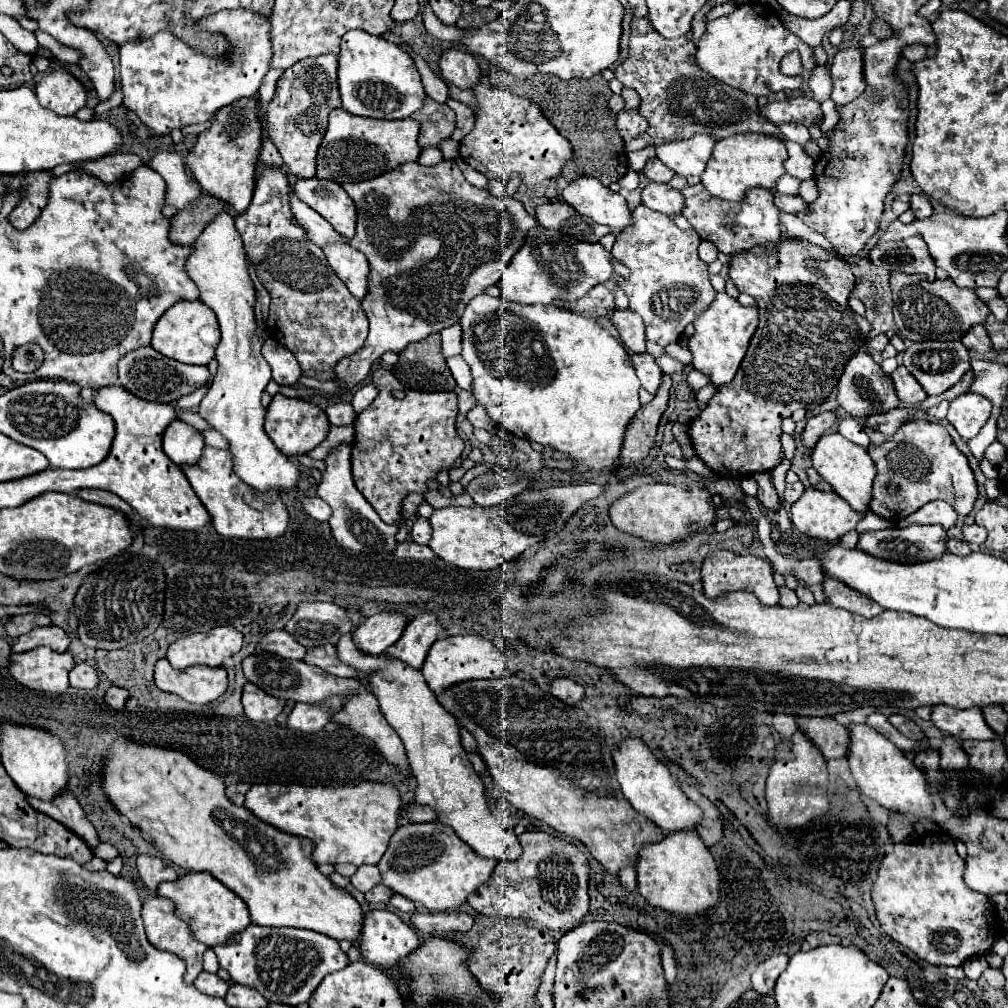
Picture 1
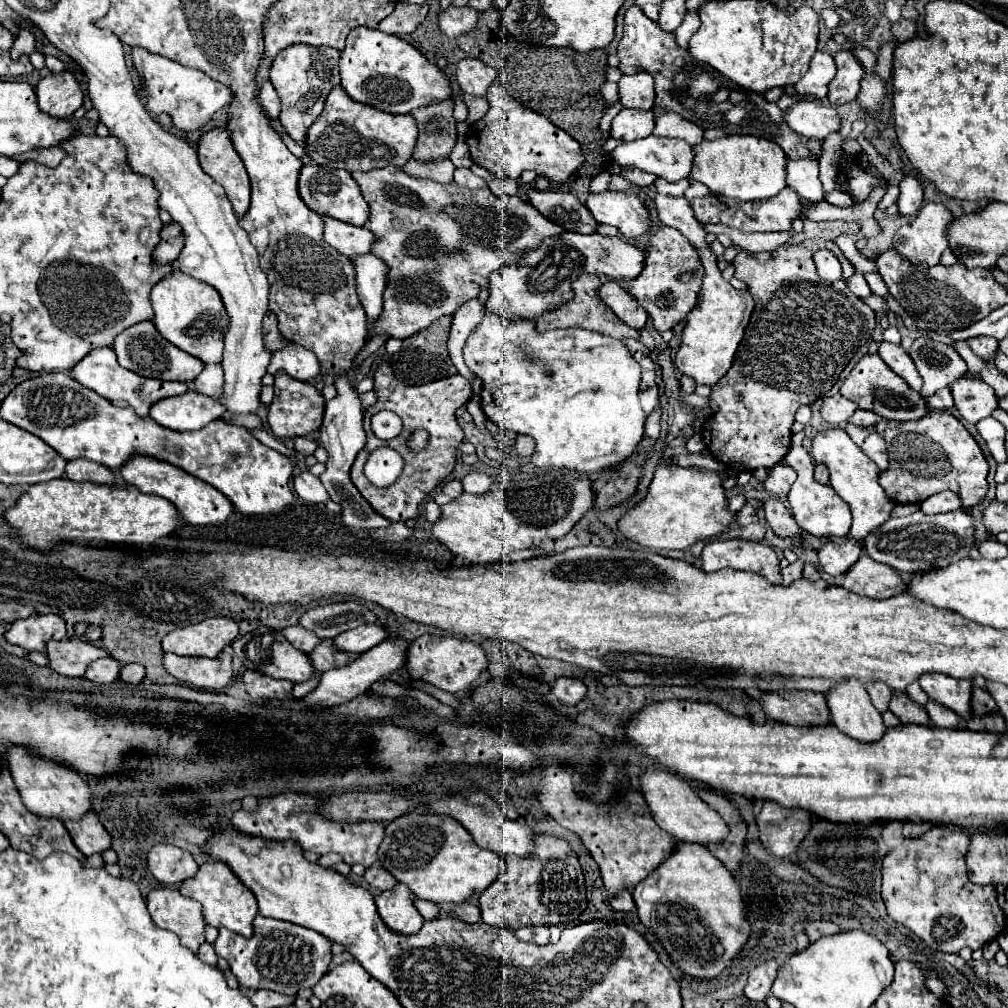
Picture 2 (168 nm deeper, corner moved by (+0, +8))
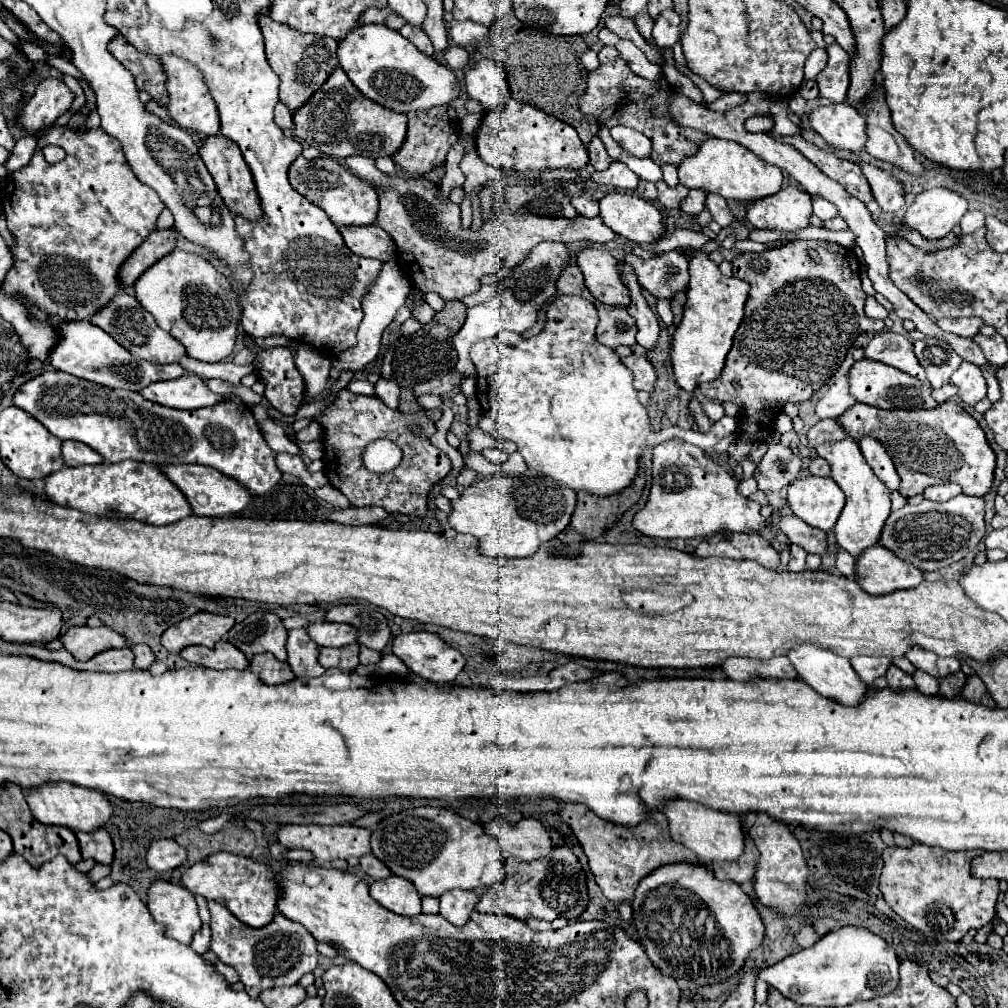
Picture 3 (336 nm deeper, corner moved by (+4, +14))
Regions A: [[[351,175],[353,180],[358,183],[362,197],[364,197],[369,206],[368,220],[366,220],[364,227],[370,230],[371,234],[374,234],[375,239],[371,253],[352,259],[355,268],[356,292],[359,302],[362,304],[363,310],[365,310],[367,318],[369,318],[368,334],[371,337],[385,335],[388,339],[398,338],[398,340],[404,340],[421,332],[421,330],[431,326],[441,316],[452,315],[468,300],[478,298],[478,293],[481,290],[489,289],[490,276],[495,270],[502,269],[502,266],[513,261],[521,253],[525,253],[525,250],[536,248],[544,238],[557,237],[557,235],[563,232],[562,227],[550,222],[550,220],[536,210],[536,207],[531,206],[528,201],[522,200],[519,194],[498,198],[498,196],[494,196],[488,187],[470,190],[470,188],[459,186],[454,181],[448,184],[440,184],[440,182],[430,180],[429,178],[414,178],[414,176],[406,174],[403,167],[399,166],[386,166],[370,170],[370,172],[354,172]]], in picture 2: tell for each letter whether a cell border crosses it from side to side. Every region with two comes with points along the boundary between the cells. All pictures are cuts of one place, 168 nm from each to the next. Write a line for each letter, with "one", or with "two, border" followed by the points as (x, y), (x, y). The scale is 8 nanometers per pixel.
A: two, border (370, 253), (373, 253), (387, 270), (381, 311), (371, 323)

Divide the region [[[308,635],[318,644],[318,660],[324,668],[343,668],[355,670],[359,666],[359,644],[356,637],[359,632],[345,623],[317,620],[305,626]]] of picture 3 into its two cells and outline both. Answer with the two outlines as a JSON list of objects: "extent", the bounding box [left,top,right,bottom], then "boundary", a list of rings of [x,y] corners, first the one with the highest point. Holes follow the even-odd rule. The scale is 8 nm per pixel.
[{"extent":[305,620,359,647],"boundary":[[[317,620],[305,626],[308,635],[318,644],[318,647],[344,647],[357,643],[359,632],[353,626],[345,623],[334,623],[325,620]]]},{"extent":[318,643,359,670],"boundary":[[[352,643],[344,647],[319,647],[318,660],[324,668],[343,668],[343,670],[355,670],[359,666],[359,644]]]}]

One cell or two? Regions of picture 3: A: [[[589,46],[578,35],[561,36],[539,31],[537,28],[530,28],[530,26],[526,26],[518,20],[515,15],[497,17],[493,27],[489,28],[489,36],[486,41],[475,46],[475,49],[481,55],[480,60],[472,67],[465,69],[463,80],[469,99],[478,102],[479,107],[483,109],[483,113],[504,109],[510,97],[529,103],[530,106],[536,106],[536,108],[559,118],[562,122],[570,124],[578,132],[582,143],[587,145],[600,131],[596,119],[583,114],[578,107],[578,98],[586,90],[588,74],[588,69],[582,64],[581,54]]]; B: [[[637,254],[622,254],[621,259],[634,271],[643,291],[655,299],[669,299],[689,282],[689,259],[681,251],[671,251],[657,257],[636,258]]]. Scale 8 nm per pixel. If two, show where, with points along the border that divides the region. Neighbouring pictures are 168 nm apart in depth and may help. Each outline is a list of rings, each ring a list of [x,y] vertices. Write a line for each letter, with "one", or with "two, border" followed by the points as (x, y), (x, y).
A: two, border (480, 57), (485, 56), (493, 59), (501, 68), (507, 79), (511, 96)
B: one

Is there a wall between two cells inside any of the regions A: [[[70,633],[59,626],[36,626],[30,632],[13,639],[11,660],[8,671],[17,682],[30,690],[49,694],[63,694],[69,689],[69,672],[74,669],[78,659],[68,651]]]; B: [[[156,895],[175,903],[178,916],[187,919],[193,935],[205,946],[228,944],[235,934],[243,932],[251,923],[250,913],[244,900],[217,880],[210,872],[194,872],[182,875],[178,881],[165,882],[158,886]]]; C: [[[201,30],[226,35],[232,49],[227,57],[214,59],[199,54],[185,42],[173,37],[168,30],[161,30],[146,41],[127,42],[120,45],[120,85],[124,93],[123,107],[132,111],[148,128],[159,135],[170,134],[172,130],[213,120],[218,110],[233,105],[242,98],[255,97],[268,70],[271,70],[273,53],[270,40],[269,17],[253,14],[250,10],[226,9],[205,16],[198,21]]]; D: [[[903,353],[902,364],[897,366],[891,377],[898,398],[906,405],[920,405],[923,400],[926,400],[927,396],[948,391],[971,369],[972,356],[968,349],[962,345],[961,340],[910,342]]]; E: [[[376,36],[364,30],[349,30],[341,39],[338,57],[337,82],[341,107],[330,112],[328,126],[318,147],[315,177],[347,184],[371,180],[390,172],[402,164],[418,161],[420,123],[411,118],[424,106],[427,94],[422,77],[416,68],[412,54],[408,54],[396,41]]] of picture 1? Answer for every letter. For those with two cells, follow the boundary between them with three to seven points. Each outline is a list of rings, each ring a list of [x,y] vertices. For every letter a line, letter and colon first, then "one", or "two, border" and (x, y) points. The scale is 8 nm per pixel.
A: two, border (67, 651), (55, 651), (47, 645), (38, 645), (24, 652), (11, 653)
B: one
C: one
D: two, border (902, 363), (915, 379), (927, 395)
E: two, border (341, 107), (353, 115), (365, 117), (383, 119), (410, 117)

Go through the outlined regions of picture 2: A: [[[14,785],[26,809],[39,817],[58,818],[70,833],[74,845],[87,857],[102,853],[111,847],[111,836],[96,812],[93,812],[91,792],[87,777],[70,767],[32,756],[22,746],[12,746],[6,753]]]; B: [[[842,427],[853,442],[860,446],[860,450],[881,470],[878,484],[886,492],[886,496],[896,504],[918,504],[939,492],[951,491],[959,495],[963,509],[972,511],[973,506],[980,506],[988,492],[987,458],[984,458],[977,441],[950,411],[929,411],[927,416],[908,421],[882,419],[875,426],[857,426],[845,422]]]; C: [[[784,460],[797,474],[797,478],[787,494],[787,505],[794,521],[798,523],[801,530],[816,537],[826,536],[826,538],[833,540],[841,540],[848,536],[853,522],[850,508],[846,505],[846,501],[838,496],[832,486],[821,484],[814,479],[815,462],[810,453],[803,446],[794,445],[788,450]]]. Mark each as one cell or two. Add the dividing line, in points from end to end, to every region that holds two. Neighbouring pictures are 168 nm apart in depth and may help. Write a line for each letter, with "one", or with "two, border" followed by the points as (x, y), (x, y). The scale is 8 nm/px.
A: two, border (92, 810), (90, 809), (78, 820), (65, 819), (63, 821)
B: two, border (875, 426), (874, 428), (883, 438), (886, 445), (888, 465), (881, 471)
C: one

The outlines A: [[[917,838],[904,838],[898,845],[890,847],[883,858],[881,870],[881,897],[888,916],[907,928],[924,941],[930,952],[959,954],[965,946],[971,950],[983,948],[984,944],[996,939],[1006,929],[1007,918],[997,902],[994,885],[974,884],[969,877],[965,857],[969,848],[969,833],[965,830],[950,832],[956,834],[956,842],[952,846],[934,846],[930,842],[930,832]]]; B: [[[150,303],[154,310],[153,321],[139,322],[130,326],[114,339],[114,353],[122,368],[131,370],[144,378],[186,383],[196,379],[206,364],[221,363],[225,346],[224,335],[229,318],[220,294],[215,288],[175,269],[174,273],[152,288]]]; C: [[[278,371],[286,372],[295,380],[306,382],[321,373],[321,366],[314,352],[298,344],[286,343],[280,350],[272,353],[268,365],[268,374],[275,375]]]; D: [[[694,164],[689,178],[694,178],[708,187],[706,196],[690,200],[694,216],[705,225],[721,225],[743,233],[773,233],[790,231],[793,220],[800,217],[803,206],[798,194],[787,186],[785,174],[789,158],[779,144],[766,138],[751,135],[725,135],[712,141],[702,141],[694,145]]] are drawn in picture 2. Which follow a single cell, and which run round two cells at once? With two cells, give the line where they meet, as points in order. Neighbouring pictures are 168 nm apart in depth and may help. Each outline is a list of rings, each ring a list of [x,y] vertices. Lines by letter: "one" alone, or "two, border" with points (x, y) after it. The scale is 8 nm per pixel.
A: one
B: two, border (153, 321), (155, 329), (165, 339), (197, 357), (205, 364)
C: one
D: two, border (786, 184), (778, 193), (763, 200), (741, 201), (725, 197), (711, 190), (709, 191)

